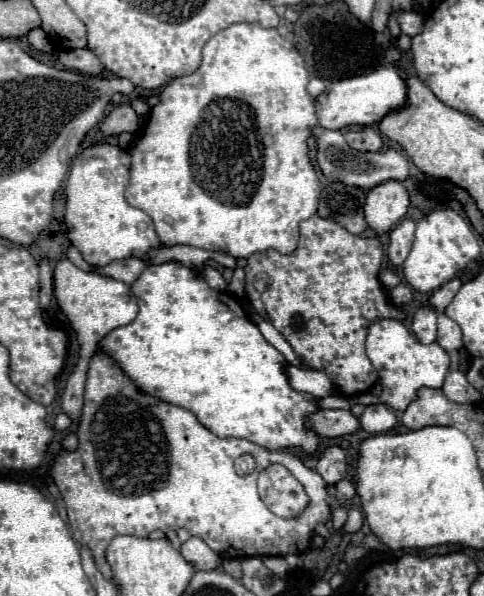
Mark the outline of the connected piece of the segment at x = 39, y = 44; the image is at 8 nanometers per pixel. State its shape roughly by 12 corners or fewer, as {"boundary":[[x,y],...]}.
{"boundary":[[42,28],[26,34],[34,48],[52,52],[52,44]]}

